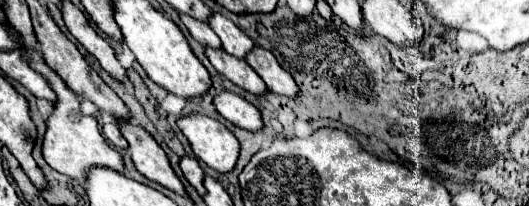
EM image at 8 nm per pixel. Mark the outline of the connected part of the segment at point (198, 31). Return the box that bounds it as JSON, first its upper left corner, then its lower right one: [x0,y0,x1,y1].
[180,16,222,50]

